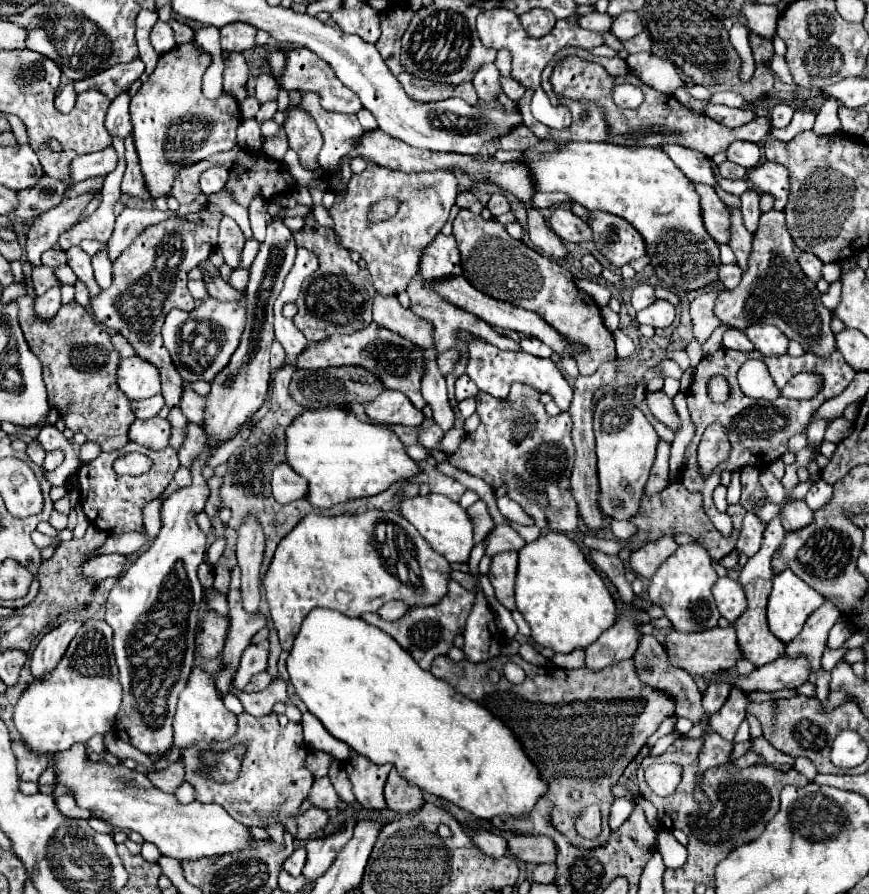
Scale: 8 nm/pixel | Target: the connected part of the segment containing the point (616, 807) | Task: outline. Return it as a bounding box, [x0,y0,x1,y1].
[611,799,633,831]

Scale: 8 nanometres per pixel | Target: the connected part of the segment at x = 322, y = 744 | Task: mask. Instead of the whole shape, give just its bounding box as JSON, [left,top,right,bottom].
[301,711,349,761]

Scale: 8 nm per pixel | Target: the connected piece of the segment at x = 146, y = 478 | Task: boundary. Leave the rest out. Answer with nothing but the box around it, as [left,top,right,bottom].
[77,443,179,535]

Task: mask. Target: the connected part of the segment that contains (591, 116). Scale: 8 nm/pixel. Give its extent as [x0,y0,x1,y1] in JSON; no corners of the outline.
[517,89,609,143]

